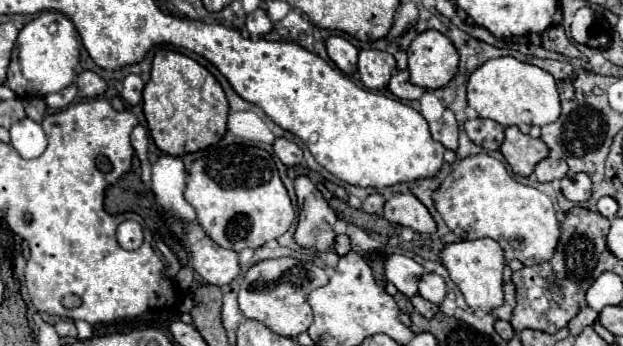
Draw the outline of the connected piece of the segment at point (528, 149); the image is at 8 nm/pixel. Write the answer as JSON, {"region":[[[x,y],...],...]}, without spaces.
{"region":[[[516,126],[506,128],[506,140],[500,148],[514,174],[530,176],[540,160],[548,156],[548,146],[538,138],[522,134]]]}

